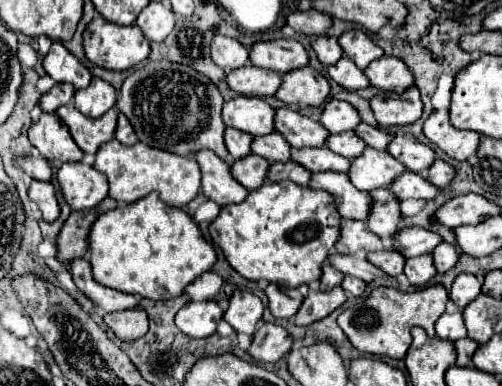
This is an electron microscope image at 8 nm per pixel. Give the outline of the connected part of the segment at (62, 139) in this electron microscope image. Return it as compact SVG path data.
M42 112L38 122L30 126L28 138L50 162L78 162L84 156L56 114Z

